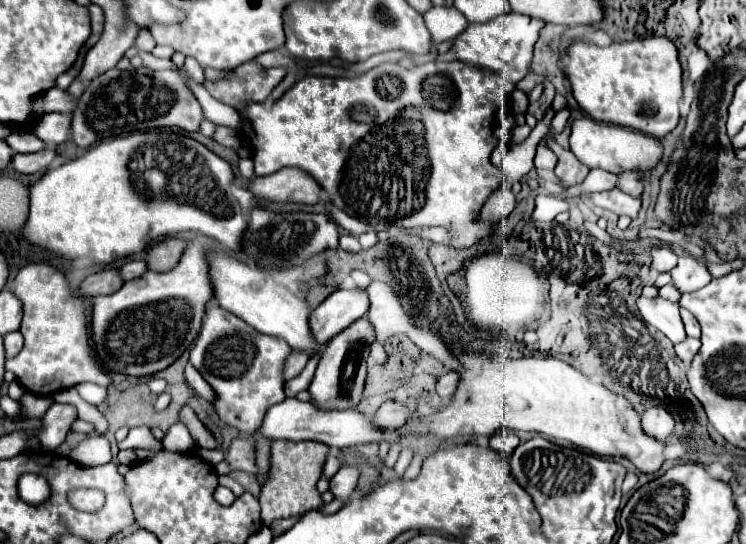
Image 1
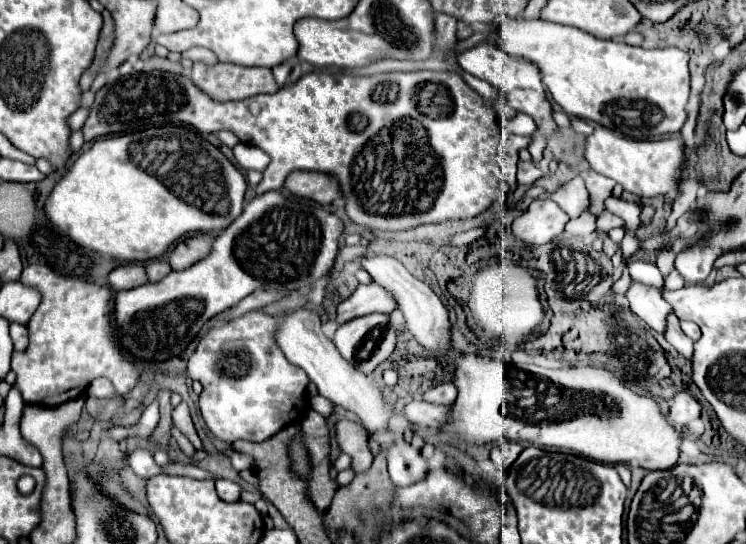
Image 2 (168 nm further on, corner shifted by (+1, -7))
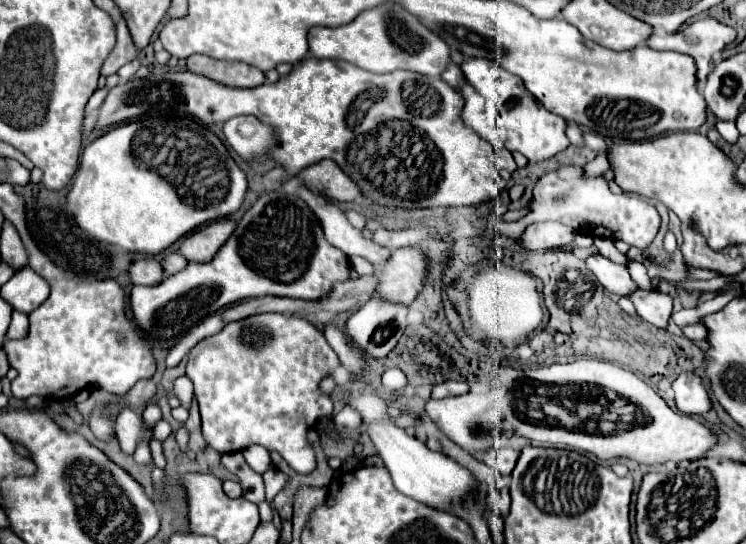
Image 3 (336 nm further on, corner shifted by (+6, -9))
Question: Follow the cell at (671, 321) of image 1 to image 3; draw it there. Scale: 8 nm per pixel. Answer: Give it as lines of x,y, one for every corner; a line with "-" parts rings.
601,254
587,256
585,266
587,266
587,270
591,270
597,276
597,280
603,284
605,290
609,290
617,296
627,296
629,292
633,292
637,288
637,284
631,280
631,276
627,272
627,266
615,264

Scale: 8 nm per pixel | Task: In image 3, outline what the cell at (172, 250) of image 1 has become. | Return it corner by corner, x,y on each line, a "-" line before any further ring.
229,218
203,226
199,232
193,232
183,240
179,252
189,262
209,262
219,252
219,246
223,246
223,242
235,230
235,226
237,220
229,220

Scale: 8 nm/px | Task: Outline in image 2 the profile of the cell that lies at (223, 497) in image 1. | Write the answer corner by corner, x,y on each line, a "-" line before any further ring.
216,480
216,492
224,502
236,502
240,498
240,486
230,480

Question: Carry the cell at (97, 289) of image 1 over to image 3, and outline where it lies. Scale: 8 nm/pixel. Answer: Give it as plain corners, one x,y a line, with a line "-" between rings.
139,258
131,264
129,268
129,276
133,284
143,284
143,286
153,286
159,284
165,274
163,274
163,266
159,260
155,258

